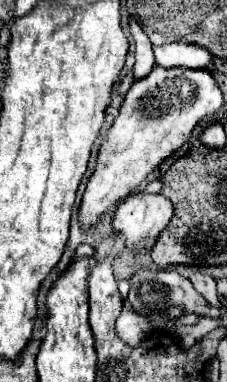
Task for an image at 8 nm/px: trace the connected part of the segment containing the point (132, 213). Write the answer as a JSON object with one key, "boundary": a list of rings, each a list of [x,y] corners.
{"boundary":[[[160,194],[130,196],[116,208],[112,230],[126,246],[136,242],[146,242],[150,246],[168,226],[170,218],[172,202],[168,198]]]}

